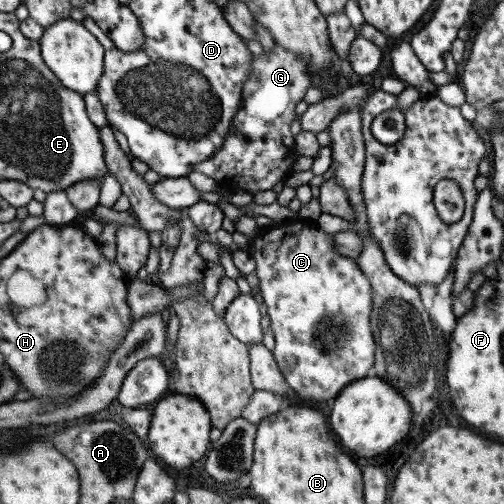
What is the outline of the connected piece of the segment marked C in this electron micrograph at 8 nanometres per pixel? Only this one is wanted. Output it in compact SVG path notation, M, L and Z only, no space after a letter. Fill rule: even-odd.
M290 220L261 229L246 244L246 253L255 261L259 301L265 304L274 338L271 351L285 383L303 399L332 401L351 380L365 378L373 367L375 341L369 324L372 294L369 281L354 259L336 253L332 234L321 231L315 223Z

